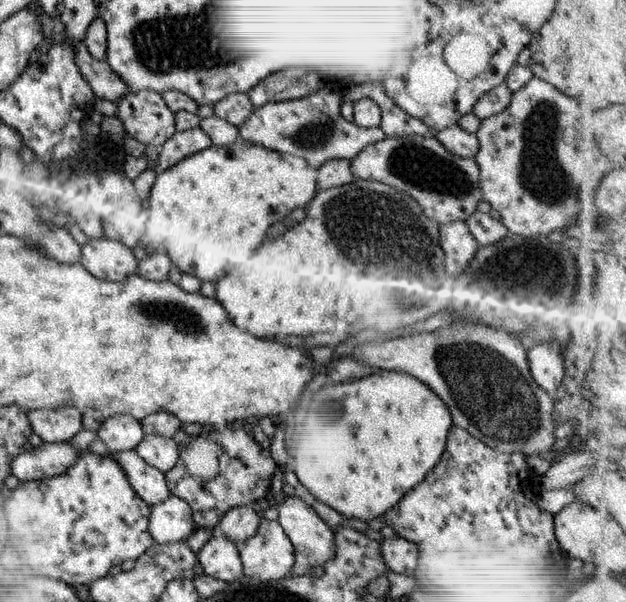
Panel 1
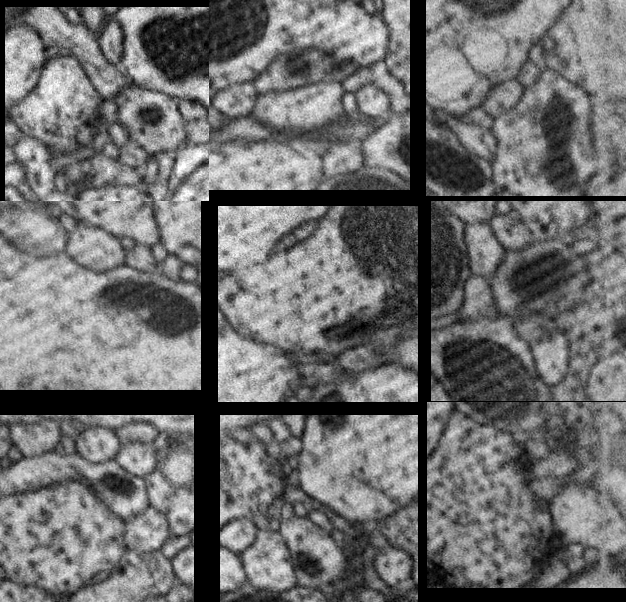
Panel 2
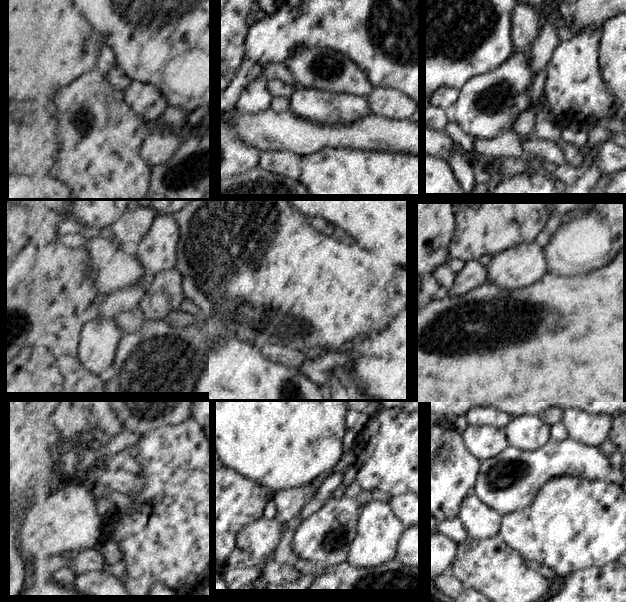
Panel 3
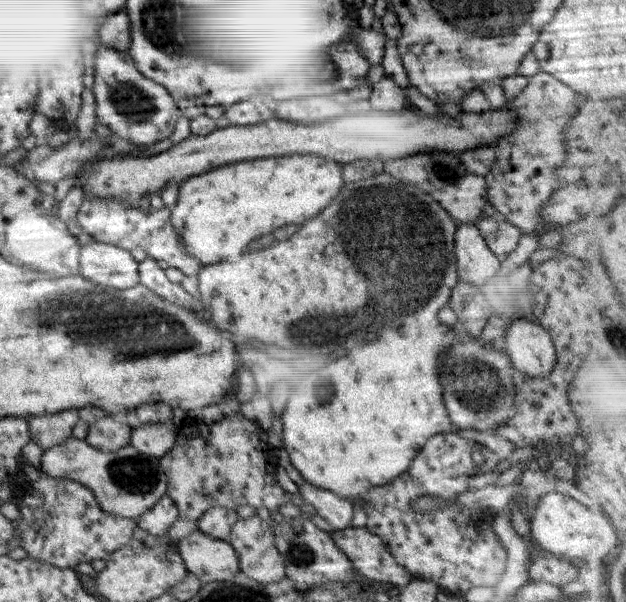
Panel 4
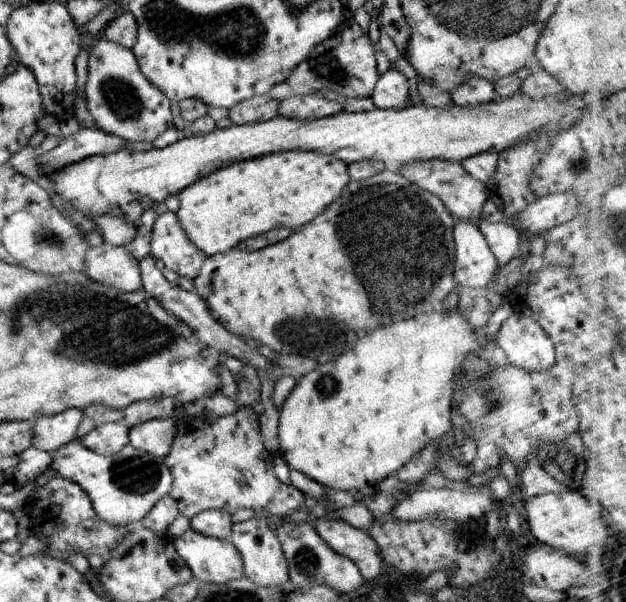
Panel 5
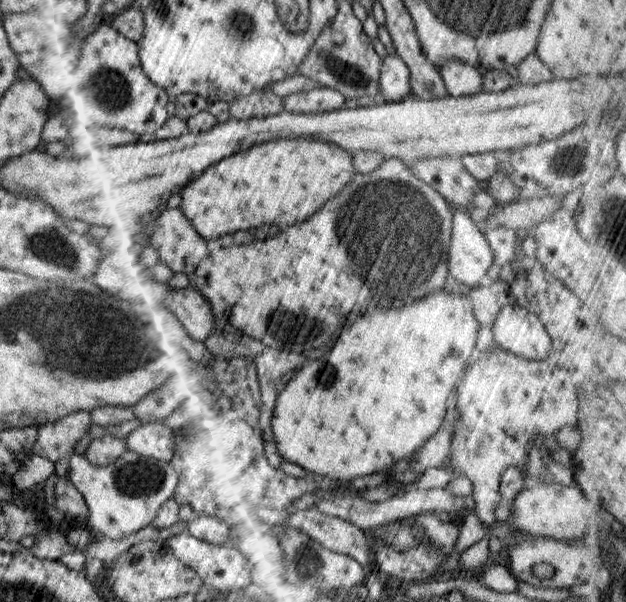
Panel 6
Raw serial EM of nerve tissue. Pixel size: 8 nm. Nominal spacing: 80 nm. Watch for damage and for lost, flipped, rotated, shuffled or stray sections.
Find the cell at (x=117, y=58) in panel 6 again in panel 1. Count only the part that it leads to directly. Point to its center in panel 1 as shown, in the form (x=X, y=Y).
(x=145, y=117)

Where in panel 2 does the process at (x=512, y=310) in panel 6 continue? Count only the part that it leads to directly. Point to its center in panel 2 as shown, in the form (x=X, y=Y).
(x=550, y=352)

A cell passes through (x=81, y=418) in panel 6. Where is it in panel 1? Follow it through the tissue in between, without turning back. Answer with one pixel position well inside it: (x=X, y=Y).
(x=51, y=426)

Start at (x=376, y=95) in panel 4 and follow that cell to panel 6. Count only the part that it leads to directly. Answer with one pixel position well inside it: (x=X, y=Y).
(x=394, y=84)

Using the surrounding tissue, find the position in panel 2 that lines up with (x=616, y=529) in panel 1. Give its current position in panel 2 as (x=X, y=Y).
(x=618, y=513)

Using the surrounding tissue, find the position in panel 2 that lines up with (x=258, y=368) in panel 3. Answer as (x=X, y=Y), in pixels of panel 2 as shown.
(x=364, y=376)

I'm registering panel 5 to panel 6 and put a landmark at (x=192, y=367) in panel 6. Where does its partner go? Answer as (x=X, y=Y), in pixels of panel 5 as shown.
(x=198, y=371)

